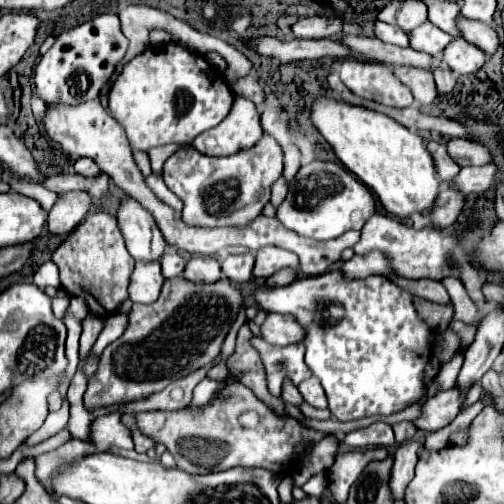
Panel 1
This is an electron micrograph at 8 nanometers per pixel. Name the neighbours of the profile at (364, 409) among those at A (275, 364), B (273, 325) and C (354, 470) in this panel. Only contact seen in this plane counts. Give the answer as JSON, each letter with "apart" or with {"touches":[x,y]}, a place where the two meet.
{"A":{"touches":[304,358]},"B":{"touches":[294,319]},"C":"apart"}

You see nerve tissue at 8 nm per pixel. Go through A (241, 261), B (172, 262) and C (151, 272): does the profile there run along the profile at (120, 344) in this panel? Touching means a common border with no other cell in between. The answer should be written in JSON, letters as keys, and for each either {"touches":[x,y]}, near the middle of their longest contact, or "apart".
{"A":{"touches":[232,282]},"B":{"touches":[173,277]},"C":{"touches":[153,301]}}

